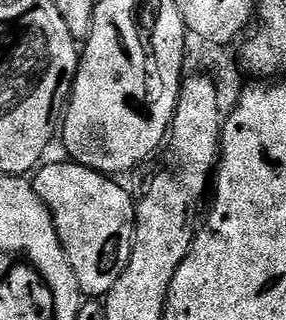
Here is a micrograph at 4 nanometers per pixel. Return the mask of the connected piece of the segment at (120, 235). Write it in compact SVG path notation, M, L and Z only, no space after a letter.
M45 162L31 176L30 182L52 215L57 239L78 279L82 295L104 297L114 281L122 277L130 261L132 238L136 232L134 195L119 187L115 178L100 175L80 163L63 162Z

